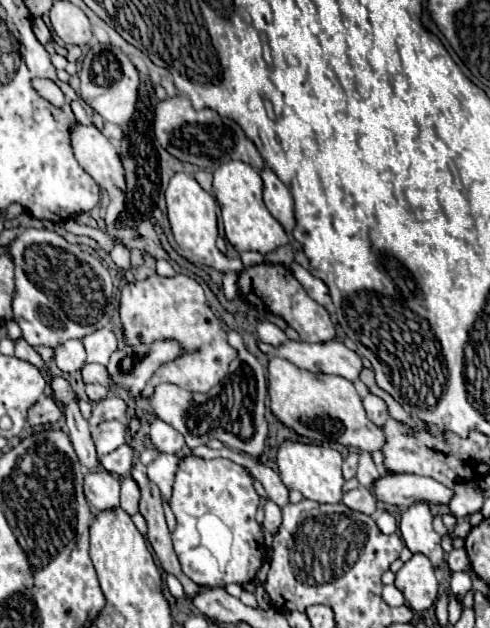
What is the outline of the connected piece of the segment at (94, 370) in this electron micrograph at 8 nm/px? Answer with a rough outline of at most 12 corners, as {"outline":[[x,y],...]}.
{"outline":[[85,363],[85,383],[115,387],[107,367]]}

